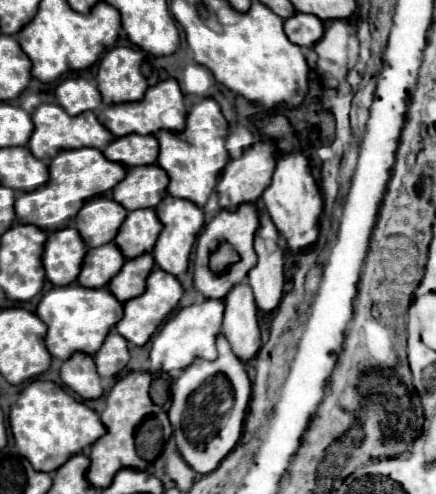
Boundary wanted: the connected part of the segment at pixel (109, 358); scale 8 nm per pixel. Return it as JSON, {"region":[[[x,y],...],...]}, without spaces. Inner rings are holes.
{"region":[[[111,331],[107,335],[105,343],[101,345],[101,349],[93,355],[93,359],[95,359],[95,365],[97,365],[97,373],[101,377],[117,375],[129,361],[127,341],[117,331]]]}

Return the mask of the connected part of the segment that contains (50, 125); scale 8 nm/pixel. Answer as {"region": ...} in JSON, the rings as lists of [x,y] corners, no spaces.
{"region":[[[43,103],[39,105],[33,115],[33,133],[31,133],[31,139],[29,139],[29,151],[45,161],[45,155],[47,157],[55,157],[61,149],[81,149],[81,147],[93,147],[93,149],[105,149],[111,141],[113,141],[113,135],[99,123],[99,119],[95,117],[93,111],[85,111],[81,115],[67,115],[65,109],[61,109],[59,105],[53,105],[53,103]]]}

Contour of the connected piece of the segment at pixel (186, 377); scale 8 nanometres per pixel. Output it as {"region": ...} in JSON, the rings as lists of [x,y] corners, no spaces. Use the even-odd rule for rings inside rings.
{"region":[[[217,335],[217,351],[219,351],[219,357],[215,361],[197,359],[193,365],[189,365],[181,373],[181,377],[171,387],[173,405],[169,409],[169,421],[173,425],[173,435],[175,435],[175,441],[177,441],[177,449],[183,455],[183,459],[201,475],[211,473],[221,463],[221,459],[235,447],[235,443],[239,441],[241,431],[243,431],[243,419],[245,419],[249,397],[251,397],[251,381],[249,381],[249,375],[245,371],[245,365],[231,351],[231,345],[223,335]],[[205,383],[211,385],[209,437],[205,433],[199,437],[199,433],[197,433],[197,437],[193,437],[193,441],[191,441],[191,437],[185,431],[183,413],[187,409],[187,399],[191,397],[191,393],[201,389]]]}

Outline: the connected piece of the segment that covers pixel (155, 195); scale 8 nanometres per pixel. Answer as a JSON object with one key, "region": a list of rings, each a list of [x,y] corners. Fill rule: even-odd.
{"region":[[[143,165],[127,169],[123,181],[119,181],[111,193],[113,199],[127,211],[155,207],[167,195],[169,177],[159,165]]]}

